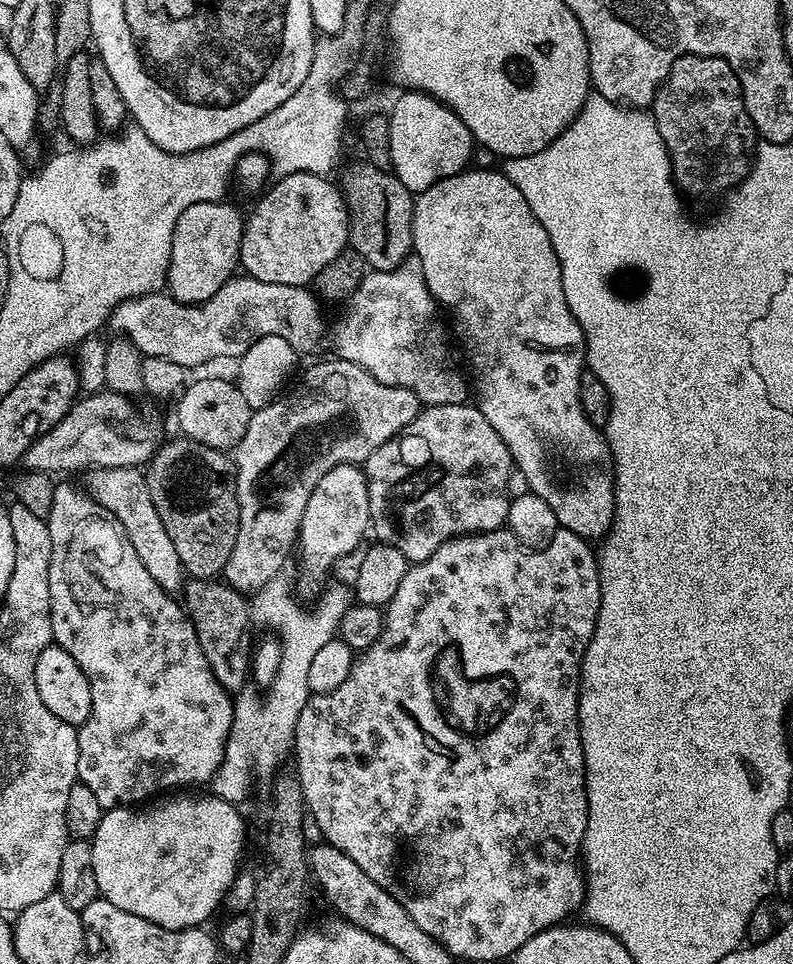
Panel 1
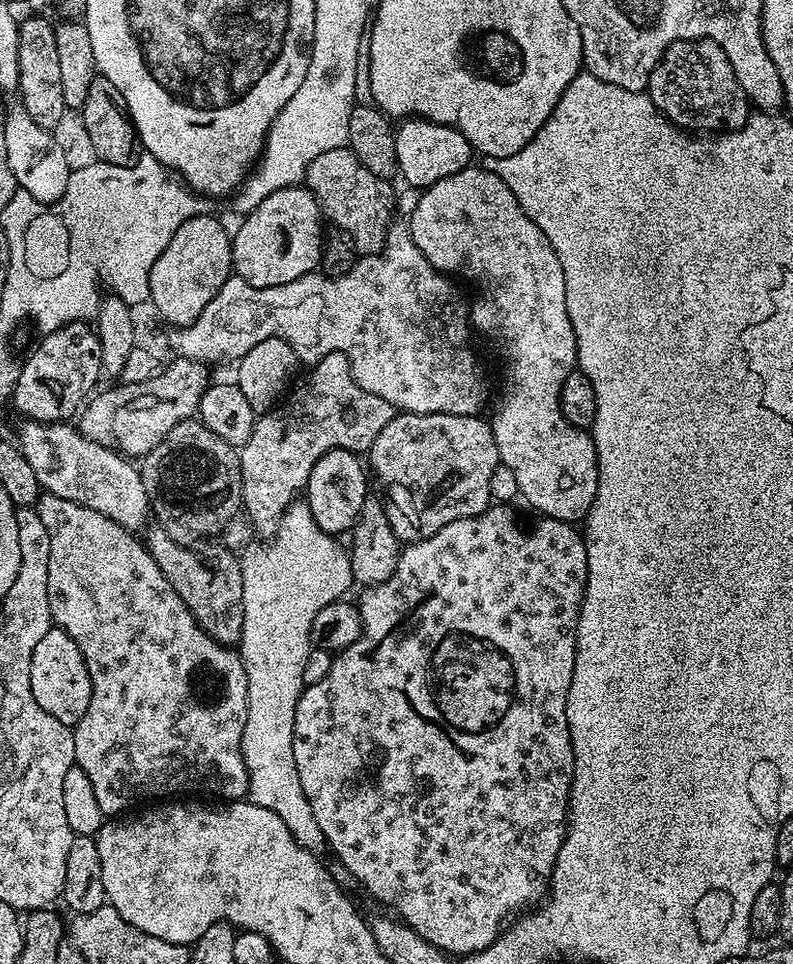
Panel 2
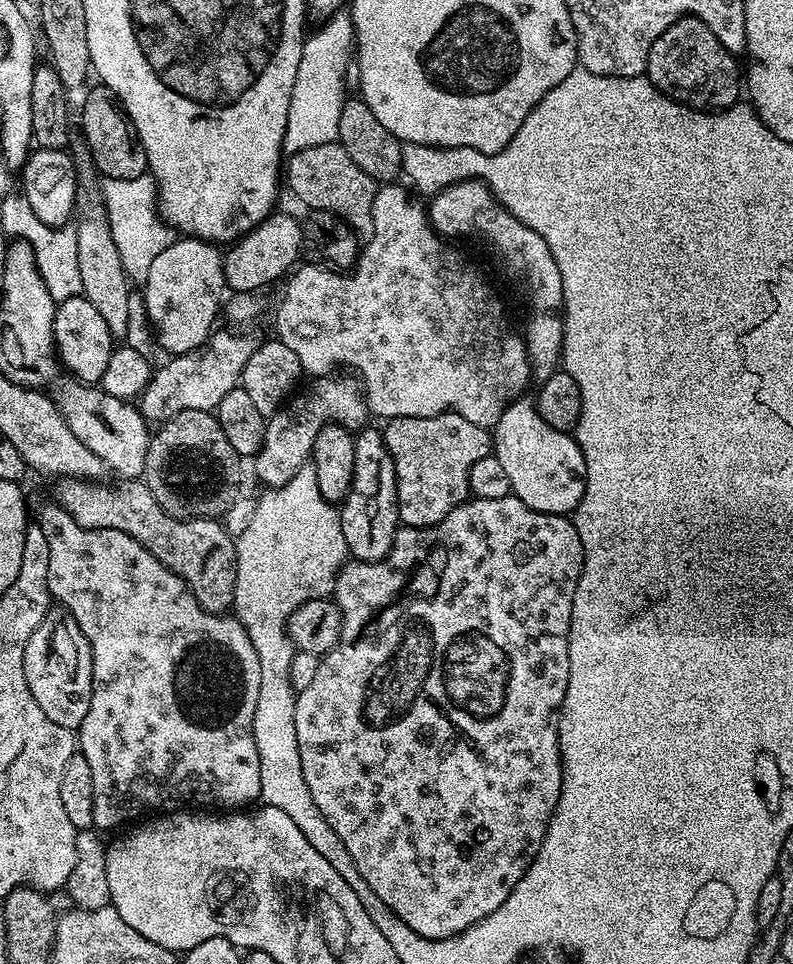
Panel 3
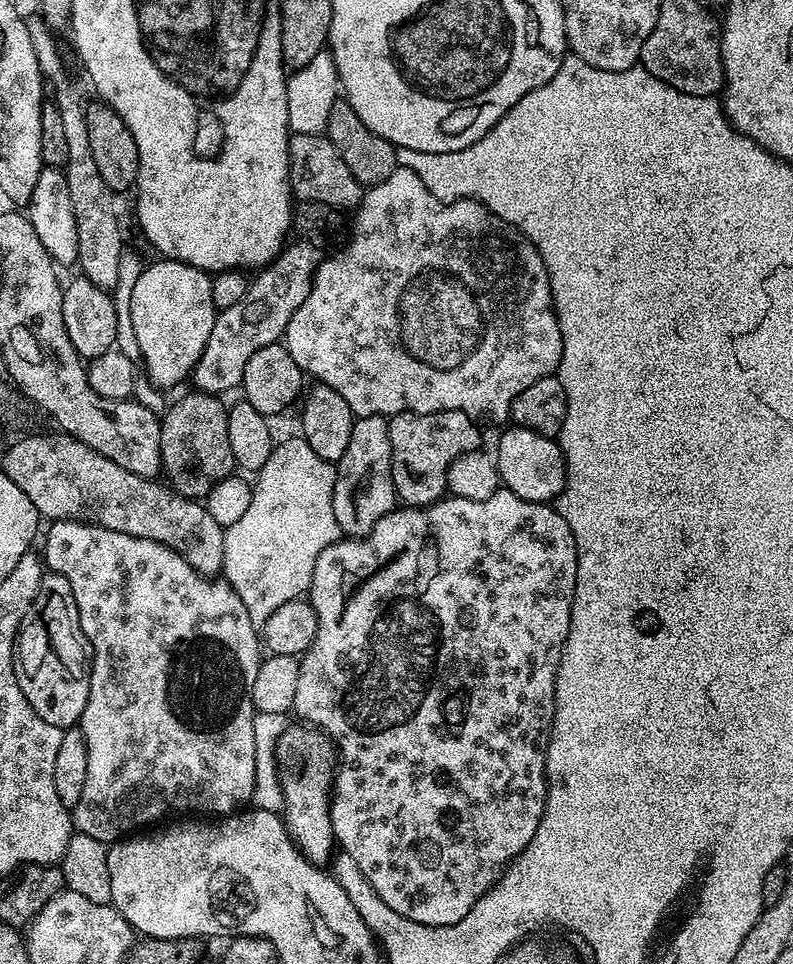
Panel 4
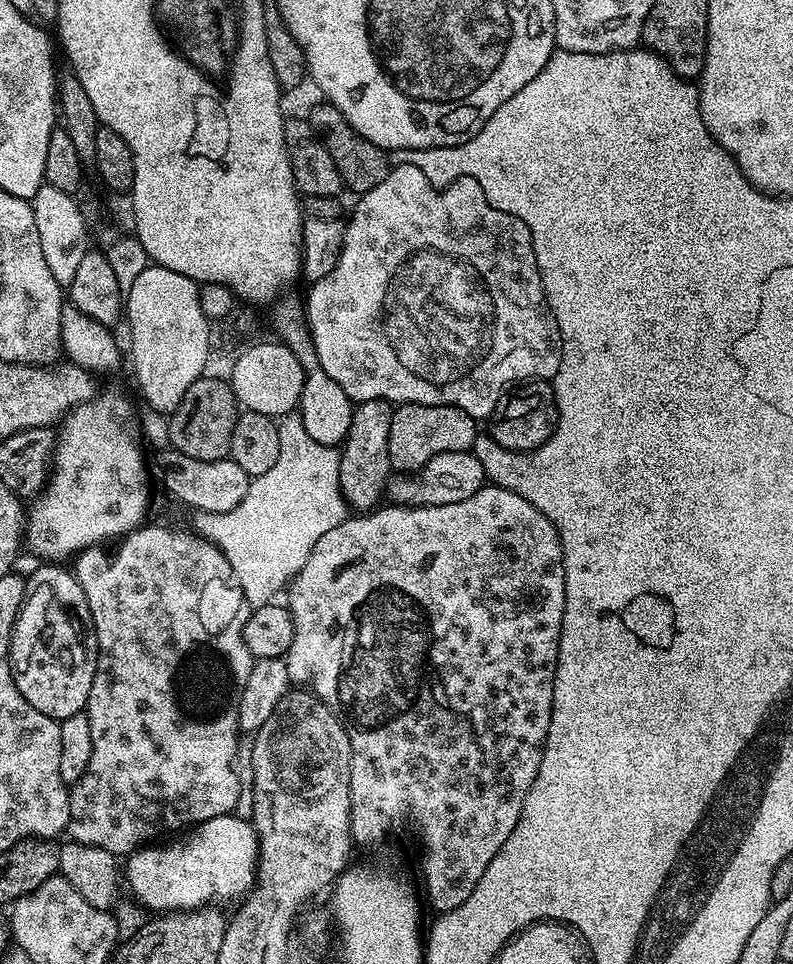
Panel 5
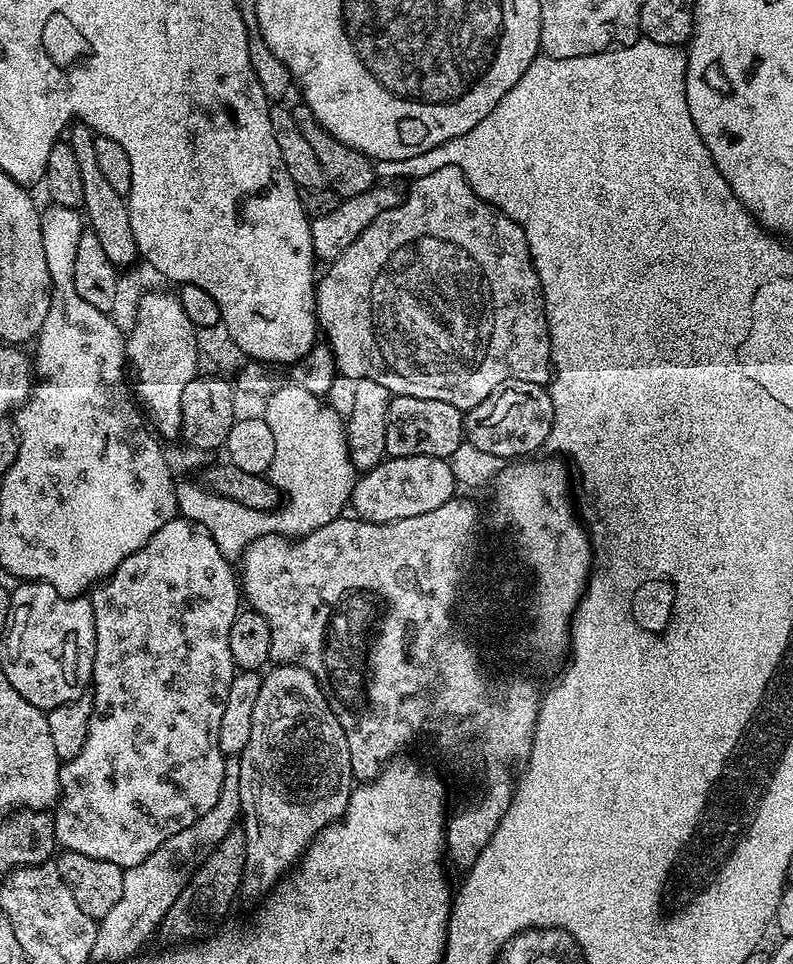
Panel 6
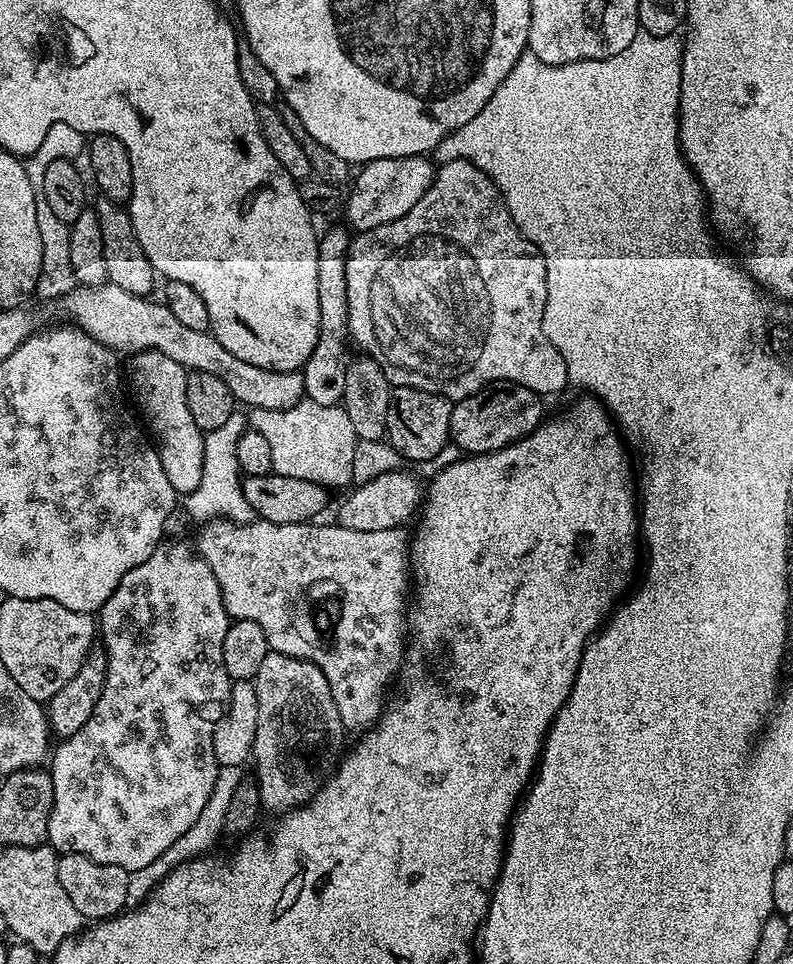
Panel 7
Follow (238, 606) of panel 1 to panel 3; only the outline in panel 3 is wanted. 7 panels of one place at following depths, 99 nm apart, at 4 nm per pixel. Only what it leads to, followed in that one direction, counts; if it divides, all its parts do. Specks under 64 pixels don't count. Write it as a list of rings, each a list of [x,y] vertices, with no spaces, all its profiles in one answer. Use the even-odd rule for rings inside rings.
[[[64,478],[59,481],[60,484],[56,488],[55,503],[66,510],[66,514],[70,514],[70,518],[74,518],[74,522],[78,522],[78,526],[86,526],[87,528],[105,528],[106,530],[118,530],[122,534],[130,534],[130,538],[134,538],[134,542],[138,542],[146,550],[150,550],[150,554],[154,554],[154,558],[158,558],[158,562],[162,562],[174,574],[181,576],[187,582],[188,588],[194,594],[194,598],[208,612],[224,614],[234,605],[234,590],[236,589],[236,541],[233,533],[228,533],[226,529],[220,525],[221,521],[216,518],[181,518],[166,514],[166,510],[162,510],[162,506],[158,506],[158,502],[154,498],[154,494],[150,494],[150,490],[144,485],[143,479],[135,480],[121,479],[120,484],[100,484],[104,482],[93,482],[88,478]]]

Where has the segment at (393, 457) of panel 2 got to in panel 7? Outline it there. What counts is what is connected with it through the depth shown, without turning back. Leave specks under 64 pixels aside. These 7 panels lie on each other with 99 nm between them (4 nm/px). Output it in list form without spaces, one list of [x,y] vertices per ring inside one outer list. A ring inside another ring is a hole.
[[[410,386],[393,387],[390,410],[386,410],[386,440],[405,461],[431,462],[450,443],[453,401]]]

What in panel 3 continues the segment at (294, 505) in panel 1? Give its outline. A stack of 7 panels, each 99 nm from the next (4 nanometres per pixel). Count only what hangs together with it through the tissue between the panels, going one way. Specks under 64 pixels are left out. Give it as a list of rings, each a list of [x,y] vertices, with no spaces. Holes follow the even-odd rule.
[[[340,374],[315,377],[305,392],[297,391],[273,416],[267,417],[262,446],[254,457],[257,478],[268,484],[264,486],[280,488],[290,482],[297,470],[309,463],[314,438],[318,438],[318,430],[327,424],[341,424],[346,429],[359,430],[369,423],[368,401],[364,399],[361,385],[351,375],[336,375]]]

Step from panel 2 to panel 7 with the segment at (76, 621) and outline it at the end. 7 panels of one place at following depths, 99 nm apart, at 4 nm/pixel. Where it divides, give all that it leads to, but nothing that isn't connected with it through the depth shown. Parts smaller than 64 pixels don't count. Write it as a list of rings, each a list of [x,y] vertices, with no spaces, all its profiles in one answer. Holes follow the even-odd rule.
[[[165,539],[142,562],[142,566],[134,566],[122,578],[122,582],[110,594],[110,598],[100,608],[98,613],[98,632],[104,641],[102,647],[108,655],[108,669],[106,670],[106,682],[102,686],[102,698],[98,698],[98,706],[94,706],[94,714],[78,730],[78,734],[65,736],[59,741],[60,745],[55,745],[50,756],[50,771],[54,782],[54,806],[50,810],[50,822],[48,823],[47,843],[55,848],[57,853],[63,854],[73,852],[74,854],[86,854],[86,858],[94,858],[94,862],[102,862],[110,866],[122,866],[130,874],[142,870],[142,866],[150,866],[158,854],[166,854],[190,826],[202,814],[202,809],[206,807],[206,802],[214,791],[214,782],[218,778],[220,763],[218,758],[214,758],[214,734],[212,733],[214,724],[210,719],[200,713],[200,708],[207,706],[211,700],[227,701],[230,690],[233,686],[233,679],[229,676],[223,662],[222,648],[226,642],[226,630],[230,623],[230,617],[222,590],[218,586],[218,578],[214,578],[214,570],[206,566],[206,562],[195,551],[191,543],[183,544],[180,540]]]

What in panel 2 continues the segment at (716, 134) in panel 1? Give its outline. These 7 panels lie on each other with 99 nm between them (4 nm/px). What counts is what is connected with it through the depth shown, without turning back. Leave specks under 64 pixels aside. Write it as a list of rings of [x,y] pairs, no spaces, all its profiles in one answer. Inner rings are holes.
[[[679,40],[674,42],[664,51],[658,66],[654,66],[648,79],[646,91],[657,110],[667,116],[671,124],[692,134],[732,132],[743,126],[750,115],[749,98],[742,90],[742,86],[738,86],[738,74],[734,74],[734,66],[730,62],[730,58],[726,58],[726,50],[722,50],[722,46],[712,40]]]

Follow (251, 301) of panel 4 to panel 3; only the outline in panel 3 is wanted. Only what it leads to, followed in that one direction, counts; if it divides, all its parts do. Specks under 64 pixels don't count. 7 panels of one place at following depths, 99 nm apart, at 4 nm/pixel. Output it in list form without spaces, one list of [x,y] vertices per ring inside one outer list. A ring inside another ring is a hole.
[[[221,330],[213,331],[212,335],[208,337],[208,341],[202,346],[198,346],[194,350],[190,350],[181,356],[172,356],[171,358],[168,358],[168,361],[166,361],[161,368],[157,367],[155,371],[153,371],[150,382],[144,387],[144,391],[141,392],[138,397],[138,407],[140,409],[140,413],[144,415],[145,420],[149,422],[163,422],[165,420],[169,420],[169,418],[174,414],[178,414],[182,410],[206,410],[207,412],[212,412],[218,406],[218,402],[222,402],[222,398],[226,398],[226,394],[230,394],[230,390],[234,390],[240,384],[240,375],[244,372],[246,362],[250,362],[250,354],[254,354],[254,350],[256,349],[258,343],[257,337],[243,336],[243,334],[240,333],[240,330],[232,330],[236,332],[220,331]]]

